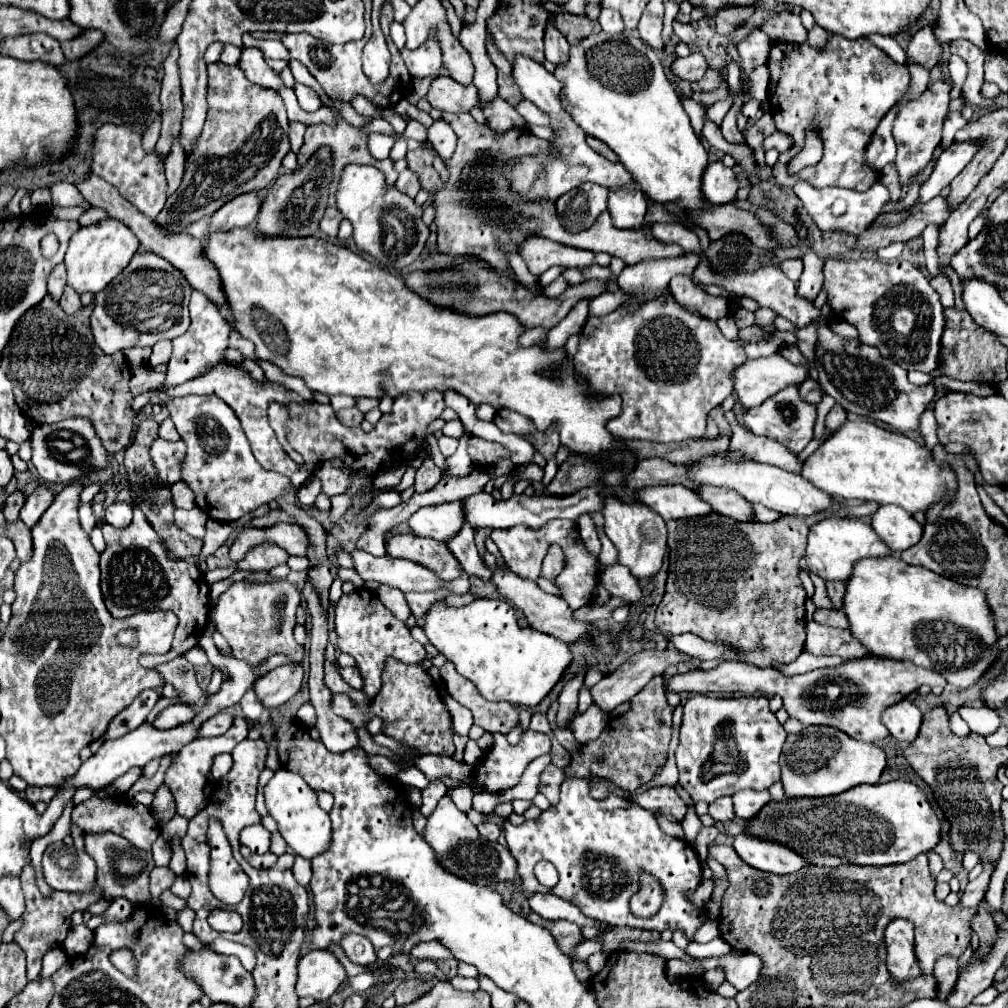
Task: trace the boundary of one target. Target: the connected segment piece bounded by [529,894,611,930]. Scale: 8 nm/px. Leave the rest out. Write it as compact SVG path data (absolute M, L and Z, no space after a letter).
M535 894L529 898L529 906L533 912L537 912L541 918L547 920L569 920L575 922L577 926L595 926L603 930L611 928L611 926L601 926L601 922L583 916L583 912L577 906L553 894Z

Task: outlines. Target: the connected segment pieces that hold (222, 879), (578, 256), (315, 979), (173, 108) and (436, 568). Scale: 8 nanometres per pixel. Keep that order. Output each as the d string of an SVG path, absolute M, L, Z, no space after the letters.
M215 818L209 820L207 842L211 846L209 888L213 896L223 904L237 904L247 892L249 878L233 858L223 826Z
M547 238L525 240L519 248L519 256L525 260L531 274L541 276L551 266L569 266L569 268L587 268L595 262L595 254L589 250L577 250L571 246L557 244Z
M315 950L299 960L297 996L313 996L315 1002L325 1002L347 978L345 968L333 952Z
M175 44L173 50L169 52L165 64L163 64L165 66L165 78L163 78L163 88L161 88L161 106L163 106L161 118L163 118L163 126L161 126L161 138L157 142L157 152L159 152L159 156L163 156L163 160L169 156L171 144L179 136L181 118L183 118L183 102L181 102L181 82L179 82L177 58L179 58L179 48Z
M413 534L391 536L387 540L387 552L393 558L415 560L417 564L431 568L431 572L435 572L437 576L443 576L443 580L457 578L461 570L459 562L455 562L453 552L443 542L431 538L419 538Z

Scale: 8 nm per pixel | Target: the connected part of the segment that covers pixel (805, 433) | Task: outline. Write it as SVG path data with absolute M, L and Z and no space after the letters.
M787 386L769 400L765 400L761 406L751 408L745 412L745 426L757 434L757 436L767 436L775 438L781 444L785 444L791 452L801 452L811 440L813 440L813 426L817 420L817 412L813 404L807 404L799 398L799 388L797 386Z

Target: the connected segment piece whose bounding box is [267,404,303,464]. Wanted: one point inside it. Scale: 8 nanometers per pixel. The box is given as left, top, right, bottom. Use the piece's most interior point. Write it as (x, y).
(277, 414)

